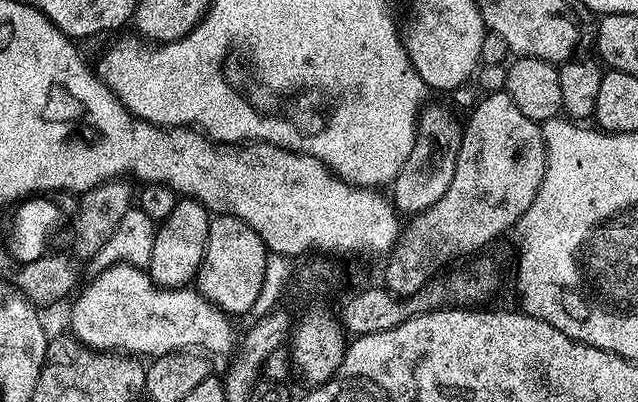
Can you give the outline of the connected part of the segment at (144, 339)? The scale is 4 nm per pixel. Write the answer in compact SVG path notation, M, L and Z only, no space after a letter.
M126 263L107 268L89 280L79 288L67 312L71 334L84 346L99 353L127 353L132 357L167 357L193 349L209 356L233 354L233 320L199 290L160 287L147 270Z

